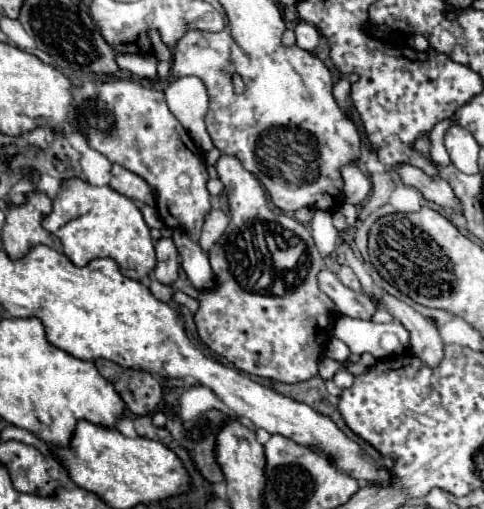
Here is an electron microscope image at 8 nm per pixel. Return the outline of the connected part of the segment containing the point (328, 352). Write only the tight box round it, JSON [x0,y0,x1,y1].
[325,336,351,362]

